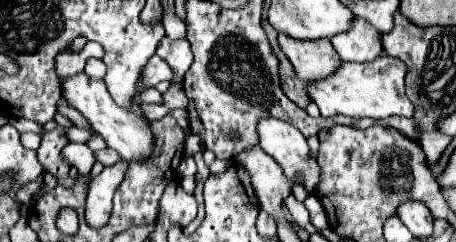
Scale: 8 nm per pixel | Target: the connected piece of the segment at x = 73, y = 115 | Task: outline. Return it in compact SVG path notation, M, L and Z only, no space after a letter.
M61 104L61 106L59 106L59 114L63 114L65 118L69 118L69 120L71 120L75 126L79 126L79 128L87 128L87 126L91 128L91 124L87 122L87 118L85 118L77 108L71 108L69 104Z

